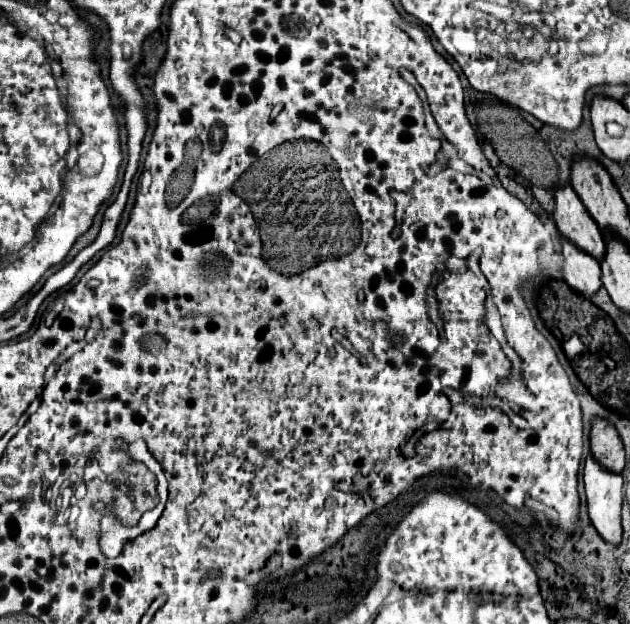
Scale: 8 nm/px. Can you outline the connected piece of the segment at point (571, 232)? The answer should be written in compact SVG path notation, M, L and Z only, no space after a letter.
M563 184L553 192L555 208L553 208L553 220L559 228L559 232L569 238L573 244L581 246L581 250L587 250L597 260L601 260L601 254L605 254L605 242L601 238L601 228L591 218L591 214L581 204L579 196L571 188L571 184Z

